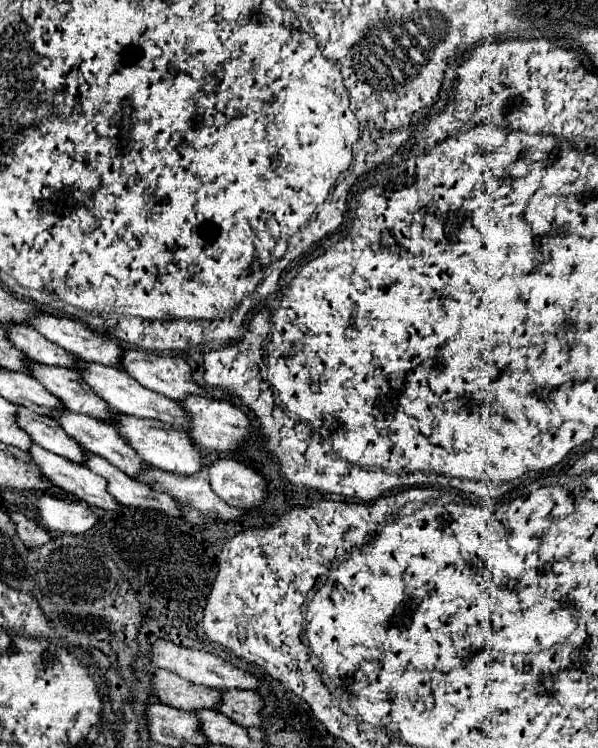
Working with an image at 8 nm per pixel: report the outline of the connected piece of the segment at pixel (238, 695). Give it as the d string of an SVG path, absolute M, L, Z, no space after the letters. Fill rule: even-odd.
M232 688L232 690L222 690L222 704L218 704L216 710L244 728L248 726L260 728L262 726L258 716L260 708L262 708L262 700L254 690Z

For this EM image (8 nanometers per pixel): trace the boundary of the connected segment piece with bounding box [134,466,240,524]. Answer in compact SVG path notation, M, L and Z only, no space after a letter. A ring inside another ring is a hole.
M146 466L146 472L142 472L142 476L134 476L134 480L138 482L146 482L146 486L154 488L156 492L164 492L168 496L174 496L174 500L178 500L178 504L182 504L182 514L186 516L188 522L192 524L202 524L202 522L210 522L210 520L236 520L240 516L238 508L228 506L222 498L218 498L208 482L206 470L196 472L194 476L178 476L178 474L170 474L170 472L162 472L158 468Z

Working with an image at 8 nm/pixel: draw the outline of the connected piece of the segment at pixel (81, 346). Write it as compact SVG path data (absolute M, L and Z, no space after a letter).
M38 312L38 316L30 316L30 326L46 336L50 342L66 348L82 360L100 362L104 366L118 366L122 354L118 340L104 338L78 320Z

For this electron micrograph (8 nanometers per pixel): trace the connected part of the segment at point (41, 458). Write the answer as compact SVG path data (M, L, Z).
M32 444L28 454L34 460L34 464L38 464L40 474L52 484L60 486L62 490L72 492L76 498L86 500L104 510L120 508L120 504L106 492L106 480L92 474L82 464L70 464L70 460L54 452L46 452L38 444Z

